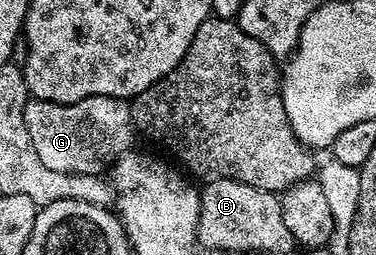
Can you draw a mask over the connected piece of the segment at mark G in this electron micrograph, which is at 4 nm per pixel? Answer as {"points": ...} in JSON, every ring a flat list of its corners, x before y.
{"points":[[94,96,76,104,31,98,25,106,25,126,29,129,29,138,33,138,37,158,41,158,49,170,69,174,103,176,132,151,134,144,131,143,137,139,130,103,118,96]]}

